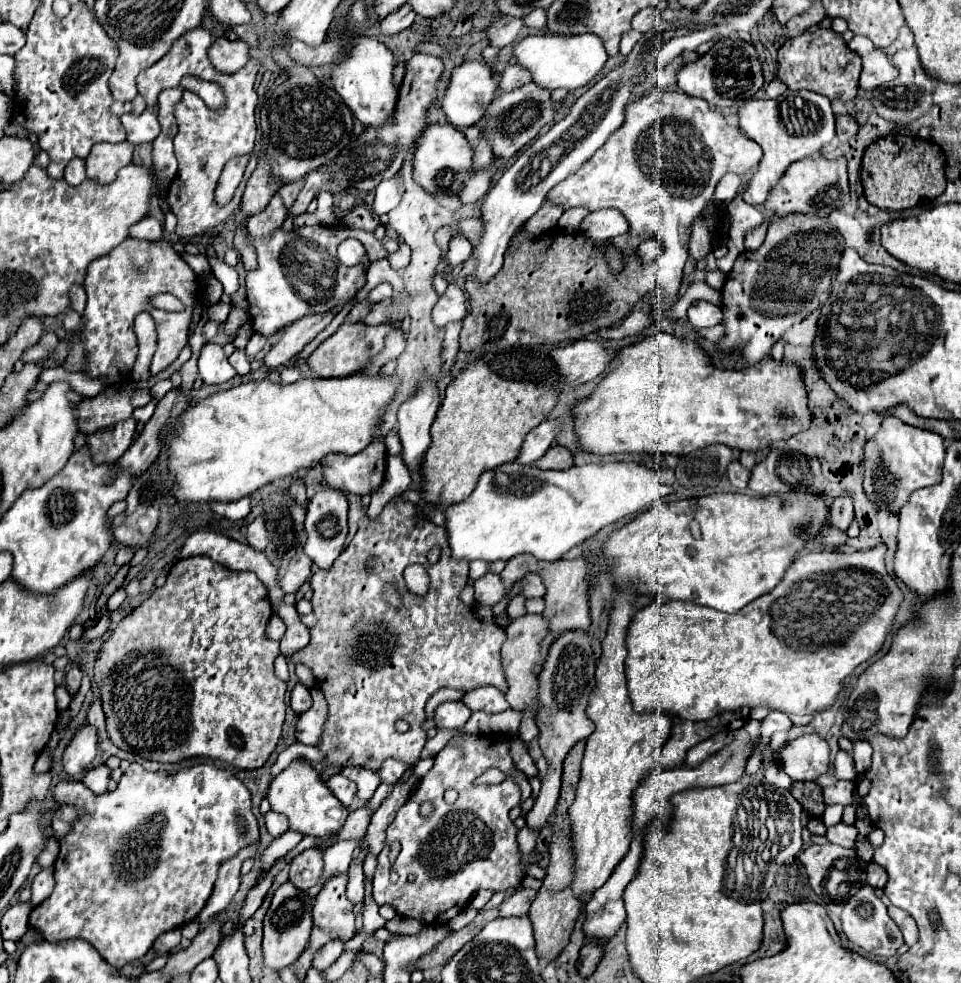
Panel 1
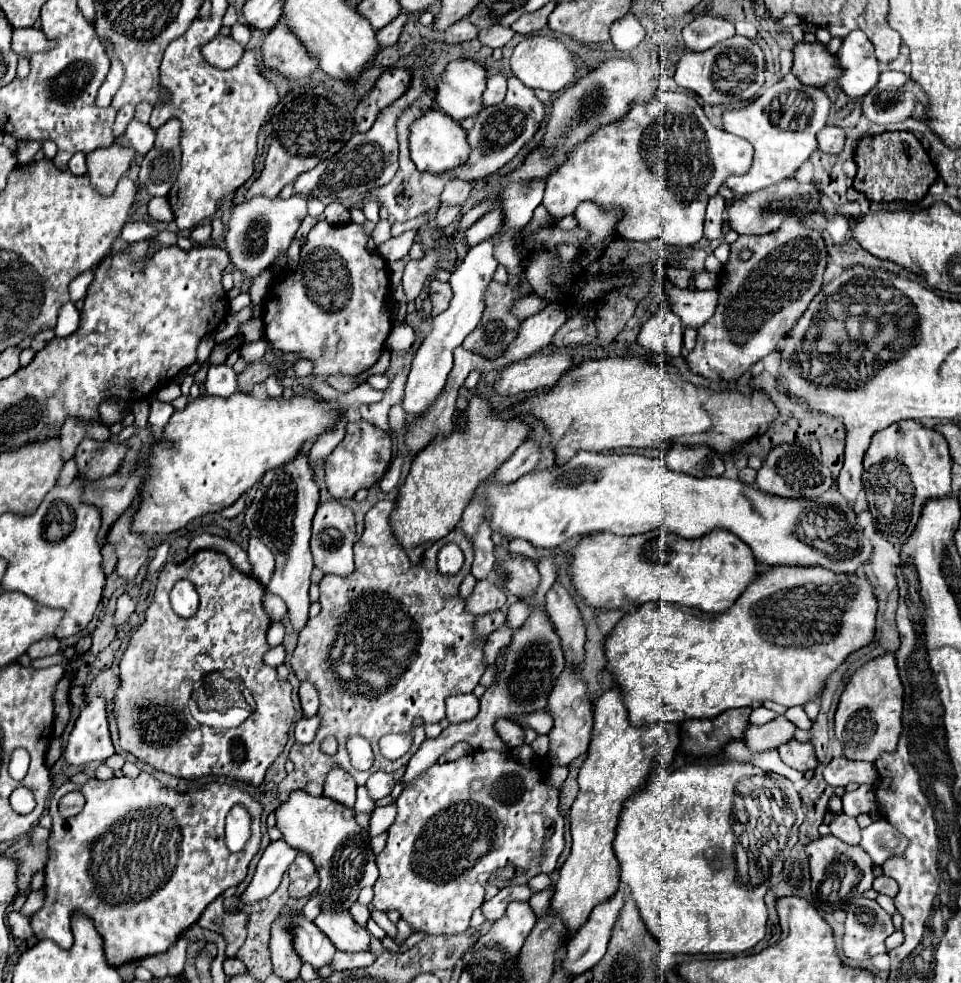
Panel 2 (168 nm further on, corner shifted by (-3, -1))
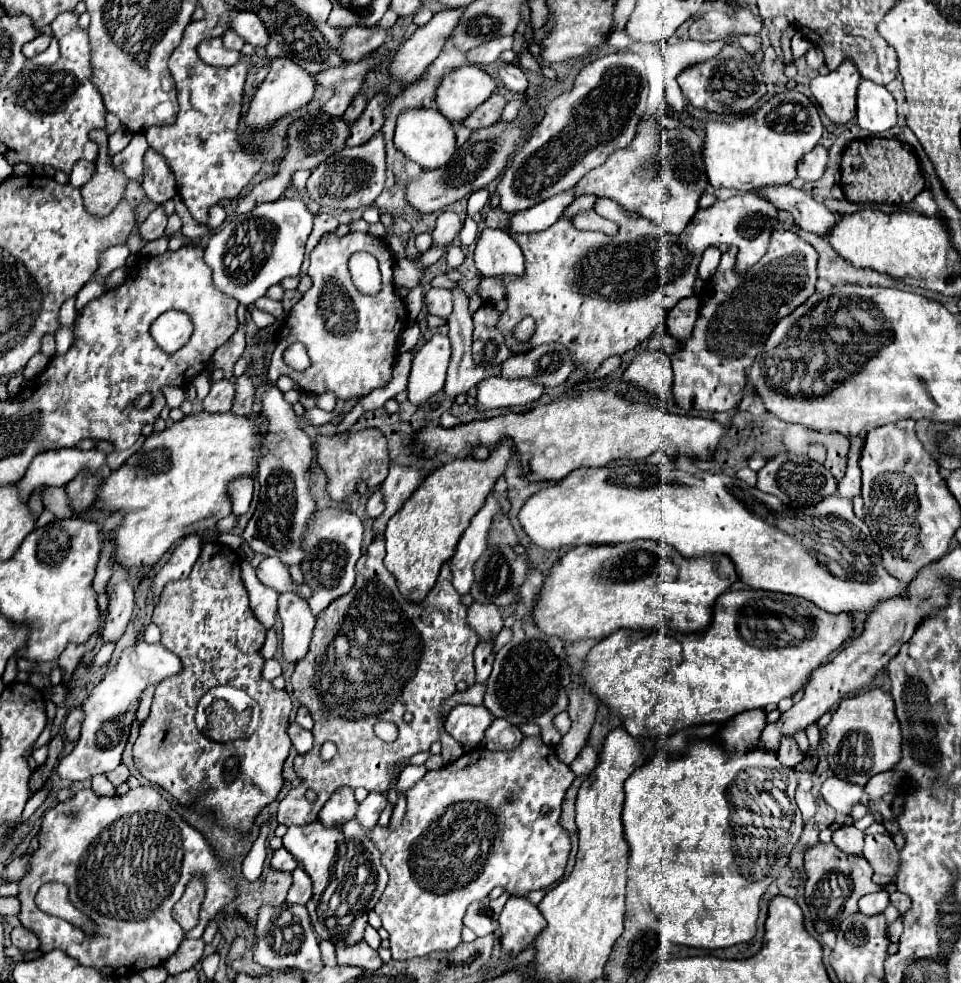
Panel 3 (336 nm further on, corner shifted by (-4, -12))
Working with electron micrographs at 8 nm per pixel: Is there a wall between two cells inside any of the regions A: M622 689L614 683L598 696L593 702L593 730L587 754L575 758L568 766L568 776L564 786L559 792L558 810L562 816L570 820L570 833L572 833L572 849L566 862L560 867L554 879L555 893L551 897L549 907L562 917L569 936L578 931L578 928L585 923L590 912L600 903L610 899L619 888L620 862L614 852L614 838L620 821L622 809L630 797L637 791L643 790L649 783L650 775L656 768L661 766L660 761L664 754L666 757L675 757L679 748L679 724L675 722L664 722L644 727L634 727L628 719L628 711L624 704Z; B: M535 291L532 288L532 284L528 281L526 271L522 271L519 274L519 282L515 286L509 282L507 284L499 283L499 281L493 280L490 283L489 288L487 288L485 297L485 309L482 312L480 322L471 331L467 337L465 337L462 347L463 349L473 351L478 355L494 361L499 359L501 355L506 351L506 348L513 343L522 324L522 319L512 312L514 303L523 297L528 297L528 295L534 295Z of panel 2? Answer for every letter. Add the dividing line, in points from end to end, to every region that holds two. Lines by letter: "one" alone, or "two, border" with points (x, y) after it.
A: two, border (587, 754), (577, 774), (578, 790), (575, 799), (569, 806), (567, 816)
B: one

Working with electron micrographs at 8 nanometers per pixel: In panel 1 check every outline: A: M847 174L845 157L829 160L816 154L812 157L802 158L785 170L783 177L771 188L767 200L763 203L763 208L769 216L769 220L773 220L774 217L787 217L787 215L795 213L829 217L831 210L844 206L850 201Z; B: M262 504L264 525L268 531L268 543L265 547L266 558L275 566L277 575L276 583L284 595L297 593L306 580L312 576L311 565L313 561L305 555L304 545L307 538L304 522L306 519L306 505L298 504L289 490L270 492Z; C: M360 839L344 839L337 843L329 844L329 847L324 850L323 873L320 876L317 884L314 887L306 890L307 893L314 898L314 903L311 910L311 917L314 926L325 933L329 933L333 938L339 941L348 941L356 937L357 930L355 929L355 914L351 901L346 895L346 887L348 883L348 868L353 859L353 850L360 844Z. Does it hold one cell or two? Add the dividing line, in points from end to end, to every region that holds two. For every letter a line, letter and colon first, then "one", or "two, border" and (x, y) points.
A: one
B: one
C: two, border (347, 873), (331, 877), (322, 886), (315, 898)

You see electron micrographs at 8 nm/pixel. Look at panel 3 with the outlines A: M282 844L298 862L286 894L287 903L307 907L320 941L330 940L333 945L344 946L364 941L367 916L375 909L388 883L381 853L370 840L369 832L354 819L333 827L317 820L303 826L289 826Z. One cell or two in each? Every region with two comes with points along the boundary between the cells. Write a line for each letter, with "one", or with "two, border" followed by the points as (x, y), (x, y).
A: two, border (298, 865), (311, 880), (312, 893), (310, 898), (303, 904)

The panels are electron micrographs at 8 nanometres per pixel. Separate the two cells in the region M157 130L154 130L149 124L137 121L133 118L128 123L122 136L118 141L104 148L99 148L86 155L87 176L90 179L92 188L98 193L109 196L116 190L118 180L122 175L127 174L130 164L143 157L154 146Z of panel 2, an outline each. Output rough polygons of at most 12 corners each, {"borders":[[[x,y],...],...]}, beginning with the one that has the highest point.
{"borders":[[[133,118],[118,142],[143,157],[157,130]],[[119,142],[86,155],[92,188],[109,196],[136,160]]]}

